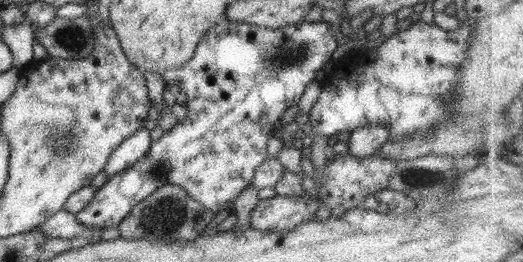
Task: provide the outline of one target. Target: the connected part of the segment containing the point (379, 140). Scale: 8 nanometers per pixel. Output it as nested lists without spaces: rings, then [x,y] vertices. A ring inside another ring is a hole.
[[[369,124],[351,131],[348,141],[350,155],[356,158],[371,157],[389,141],[389,128],[385,124]]]

